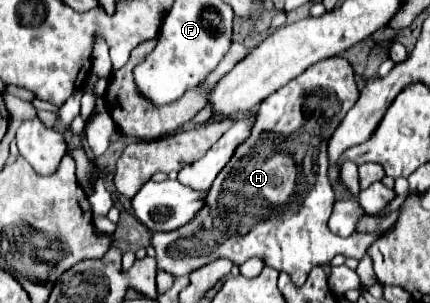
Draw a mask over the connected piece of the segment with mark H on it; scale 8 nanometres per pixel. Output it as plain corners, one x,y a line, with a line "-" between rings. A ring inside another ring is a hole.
330,57
312,65
266,97
248,139
234,151
230,175
214,179
196,217
176,231
154,233
158,269
178,277
220,257
232,259
234,265
258,257
266,265
286,271
300,285
312,267
326,265
336,255
362,259
370,243
382,235
380,231
354,231
350,237
340,237
328,229
336,201
328,177
328,141
356,101
354,71
344,57

